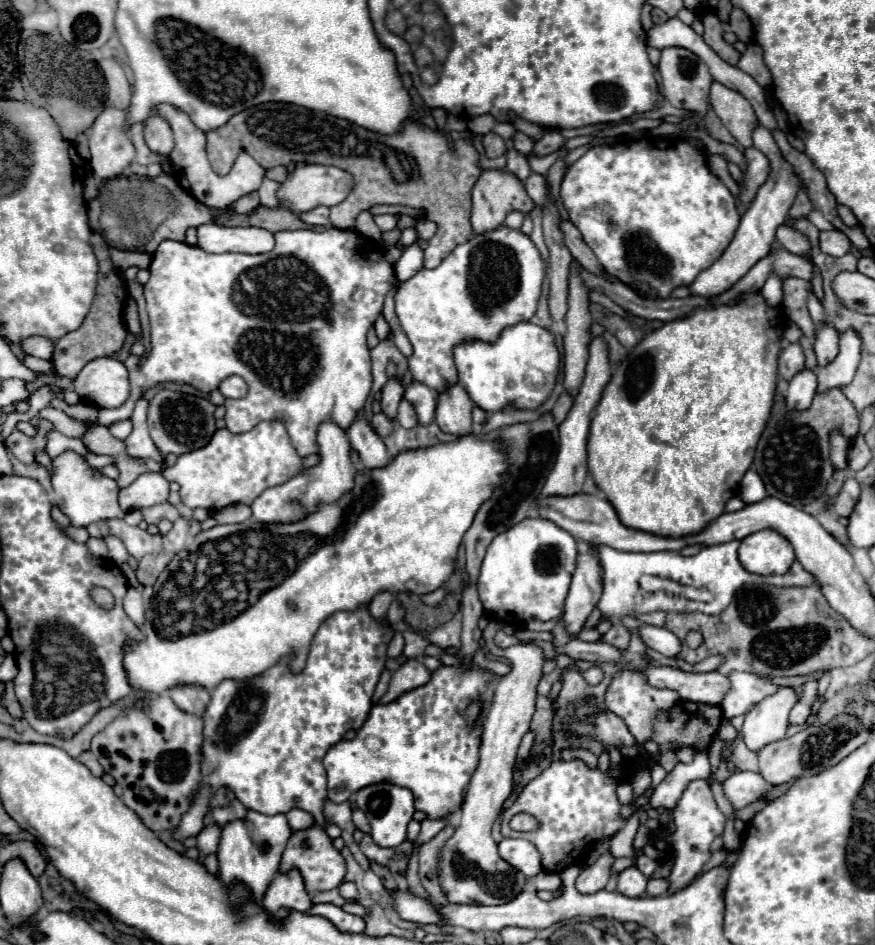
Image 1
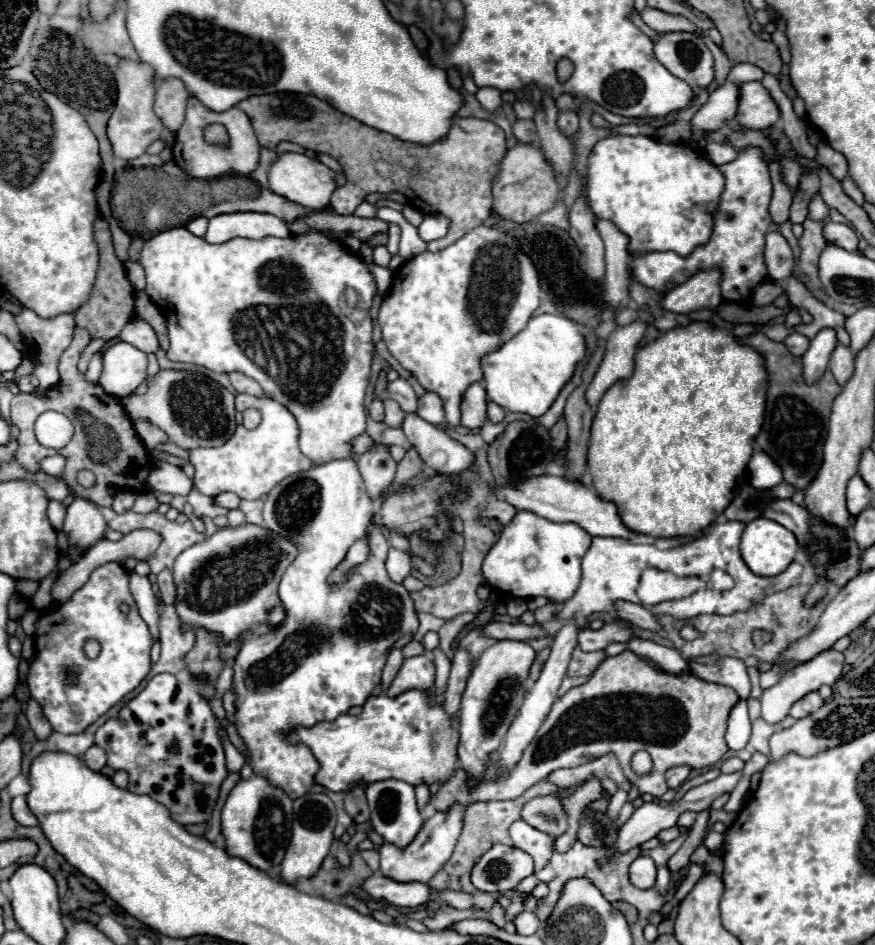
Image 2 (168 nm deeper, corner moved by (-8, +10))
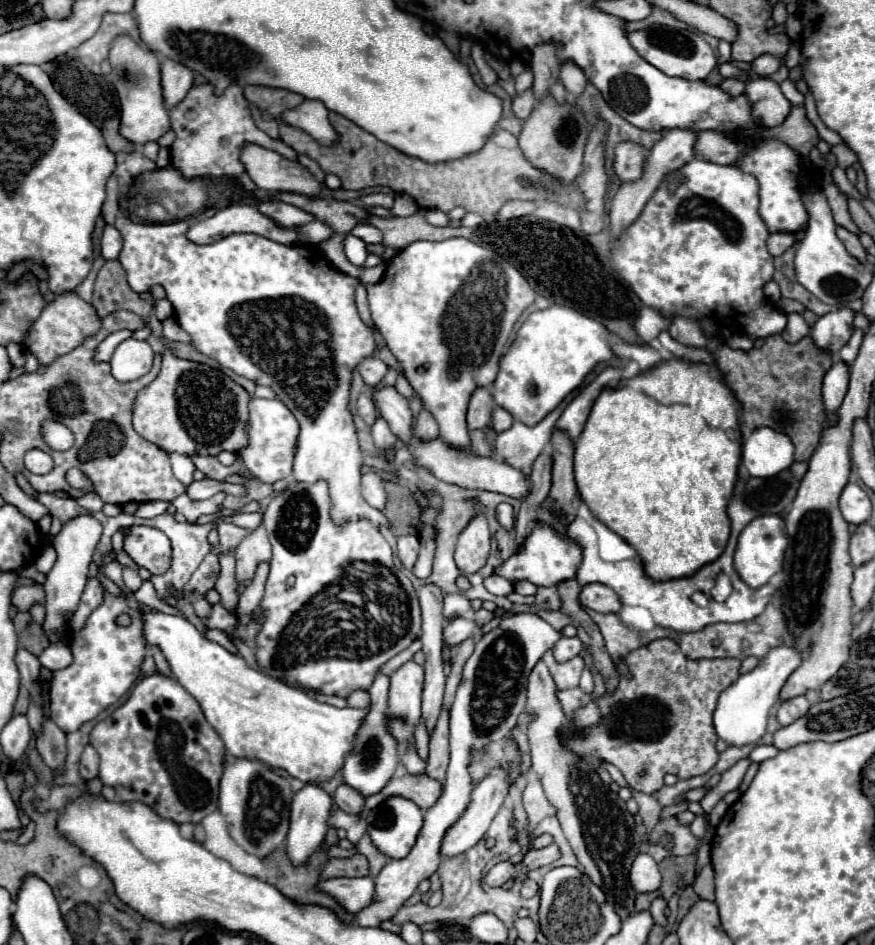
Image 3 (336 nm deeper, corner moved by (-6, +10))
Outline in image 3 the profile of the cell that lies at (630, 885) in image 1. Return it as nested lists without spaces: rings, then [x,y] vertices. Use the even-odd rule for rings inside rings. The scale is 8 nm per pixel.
[[[638,854],[630,868],[630,882],[636,892],[654,892],[660,886],[660,870],[650,854]]]

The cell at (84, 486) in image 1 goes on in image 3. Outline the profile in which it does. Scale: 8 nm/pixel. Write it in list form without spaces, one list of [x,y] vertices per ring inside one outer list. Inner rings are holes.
[[[84,514],[66,522],[60,534],[52,536],[52,546],[58,552],[58,560],[54,568],[46,574],[46,582],[42,584],[42,588],[46,590],[46,602],[44,602],[46,618],[42,622],[42,628],[46,630],[46,636],[50,642],[58,642],[66,636],[66,626],[68,626],[66,616],[72,616],[74,610],[78,608],[80,596],[88,580],[88,566],[92,562],[92,554],[100,540],[100,534],[102,534],[102,524],[94,520],[90,514]]]

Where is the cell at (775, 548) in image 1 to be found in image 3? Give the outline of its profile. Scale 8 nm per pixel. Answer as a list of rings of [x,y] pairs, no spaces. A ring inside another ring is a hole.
[[[758,516],[754,518],[740,534],[736,554],[734,554],[734,568],[742,582],[746,582],[750,588],[760,588],[768,584],[768,580],[782,570],[784,562],[784,550],[788,546],[786,526],[780,516]]]

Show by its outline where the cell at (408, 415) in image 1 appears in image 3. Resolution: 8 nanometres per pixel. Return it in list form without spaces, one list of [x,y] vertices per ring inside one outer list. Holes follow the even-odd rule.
[[[368,356],[368,358],[364,358],[364,360],[356,366],[356,370],[360,372],[360,376],[364,378],[364,382],[366,382],[368,386],[376,386],[376,384],[380,384],[382,378],[386,376],[388,366],[386,366],[380,358]]]

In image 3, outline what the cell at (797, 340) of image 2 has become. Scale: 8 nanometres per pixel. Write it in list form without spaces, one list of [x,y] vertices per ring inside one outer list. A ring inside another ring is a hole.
[[[788,314],[788,324],[782,332],[782,338],[790,344],[796,344],[798,340],[802,340],[806,334],[808,334],[808,324],[806,320],[802,318],[802,314]]]

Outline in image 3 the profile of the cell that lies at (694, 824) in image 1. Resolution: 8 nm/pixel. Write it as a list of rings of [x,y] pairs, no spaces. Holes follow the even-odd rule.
[[[756,746],[750,754],[750,760],[752,762],[764,762],[768,758],[774,758],[778,754],[778,748],[776,746]]]

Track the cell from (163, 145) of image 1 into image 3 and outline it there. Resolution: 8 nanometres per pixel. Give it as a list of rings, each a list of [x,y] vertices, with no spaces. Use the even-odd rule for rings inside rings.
[[[172,58],[162,60],[162,88],[164,88],[164,102],[168,108],[182,102],[192,84],[194,84],[192,70],[186,70],[186,66],[174,62]]]

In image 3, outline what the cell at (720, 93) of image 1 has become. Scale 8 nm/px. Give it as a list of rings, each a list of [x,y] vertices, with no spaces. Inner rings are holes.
[[[754,78],[746,84],[746,96],[754,104],[754,116],[762,120],[764,126],[780,126],[792,104],[784,98],[780,86],[770,78]]]

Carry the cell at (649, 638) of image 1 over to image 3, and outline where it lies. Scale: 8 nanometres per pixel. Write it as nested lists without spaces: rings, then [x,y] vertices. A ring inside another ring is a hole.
[[[586,584],[580,592],[580,602],[596,612],[618,612],[622,608],[614,590],[604,584]]]

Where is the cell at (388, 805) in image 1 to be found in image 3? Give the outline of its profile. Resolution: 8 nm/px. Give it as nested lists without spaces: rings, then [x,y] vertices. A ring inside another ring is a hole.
[[[400,796],[388,798],[366,816],[372,844],[388,858],[404,858],[416,844],[422,828],[422,810]]]

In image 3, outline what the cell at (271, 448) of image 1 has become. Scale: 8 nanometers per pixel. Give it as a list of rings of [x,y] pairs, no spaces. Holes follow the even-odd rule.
[[[253,396],[250,400],[250,442],[248,448],[238,452],[238,456],[244,460],[244,468],[248,474],[252,474],[252,478],[274,484],[276,480],[288,478],[292,474],[292,448],[296,444],[296,438],[298,420],[282,400],[266,400]]]

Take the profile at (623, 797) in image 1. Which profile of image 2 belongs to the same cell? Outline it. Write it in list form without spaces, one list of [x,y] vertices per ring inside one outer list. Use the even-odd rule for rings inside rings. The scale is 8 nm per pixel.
[[[618,788],[618,792],[612,796],[612,800],[610,800],[610,806],[608,806],[608,814],[610,816],[618,816],[618,812],[620,812],[620,808],[624,806],[624,802],[628,800],[628,792],[626,790],[622,790],[622,788]]]

